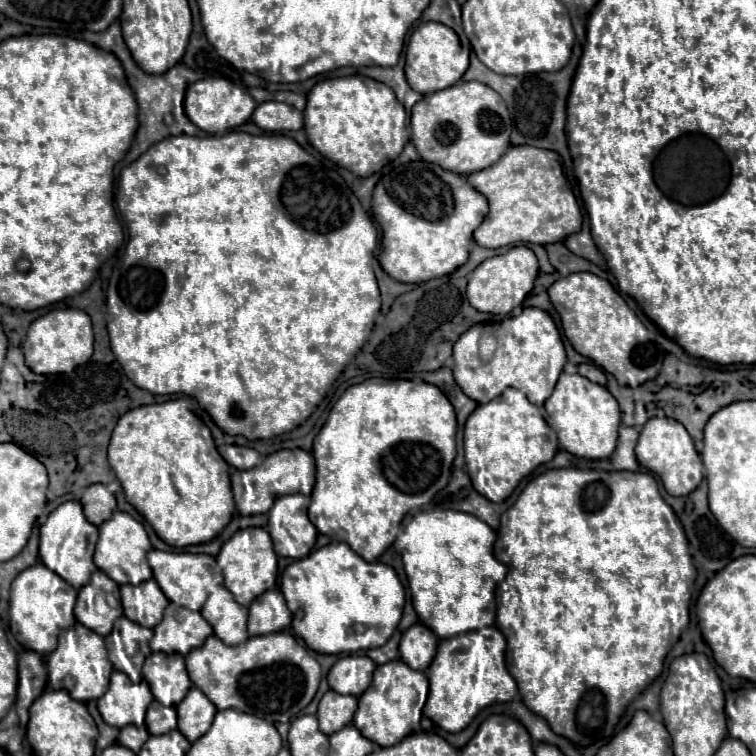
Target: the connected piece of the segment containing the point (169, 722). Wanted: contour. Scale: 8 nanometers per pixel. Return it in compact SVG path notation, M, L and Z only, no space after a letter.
M153 700L153 704L149 704L149 712L145 716L145 724L149 728L149 732L153 736L171 732L173 728L177 728L177 712L171 706L163 706L157 700Z

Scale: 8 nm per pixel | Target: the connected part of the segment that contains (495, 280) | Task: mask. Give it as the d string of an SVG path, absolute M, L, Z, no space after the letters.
M515 246L501 256L487 258L473 270L469 278L469 284L467 284L469 304L473 304L473 308L477 308L479 312L509 314L513 308L521 306L525 296L533 290L533 282L537 274L539 274L537 256L527 246Z

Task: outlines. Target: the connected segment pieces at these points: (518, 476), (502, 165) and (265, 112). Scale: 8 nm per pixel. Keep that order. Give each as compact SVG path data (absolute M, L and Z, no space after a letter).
M507 388L501 396L487 404L479 404L465 424L465 466L475 490L491 502L503 502L515 486L529 476L537 466L549 462L557 452L557 436L541 416L541 410L527 400L527 396L515 388Z
M511 146L497 164L467 176L469 184L489 202L489 214L473 232L483 248L501 248L515 242L553 244L581 230L579 204L563 176L559 154L533 146Z
M263 102L253 112L253 122L265 132L281 130L301 130L303 114L283 102Z

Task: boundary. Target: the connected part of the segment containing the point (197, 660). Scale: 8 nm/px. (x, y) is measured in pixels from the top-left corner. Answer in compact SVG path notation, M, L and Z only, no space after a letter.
M287 632L251 636L237 646L227 646L217 636L209 636L203 646L187 654L185 668L191 682L219 710L241 710L261 716L271 724L291 722L313 700L321 680L319 662Z

